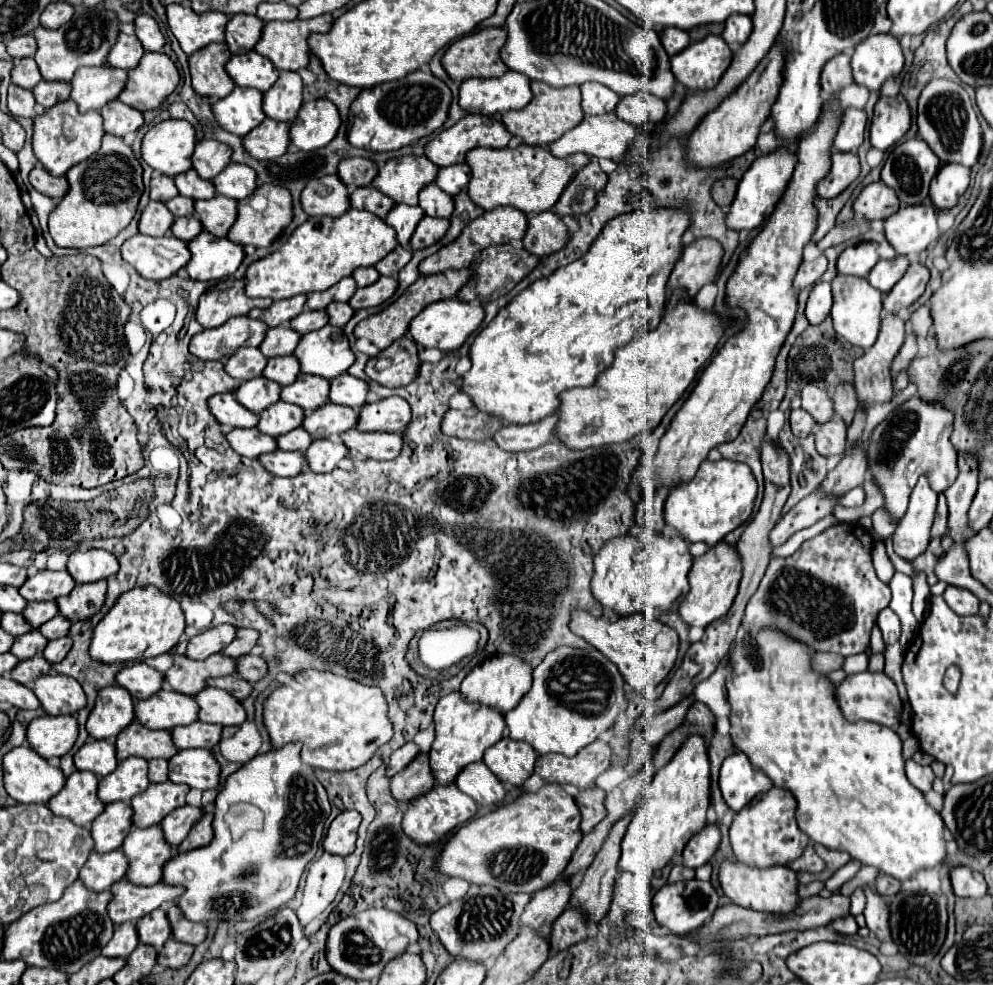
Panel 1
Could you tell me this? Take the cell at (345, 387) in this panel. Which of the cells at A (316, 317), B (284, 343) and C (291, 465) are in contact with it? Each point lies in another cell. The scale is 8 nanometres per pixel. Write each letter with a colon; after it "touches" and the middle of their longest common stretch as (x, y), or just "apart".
A: apart
B: apart
C: apart

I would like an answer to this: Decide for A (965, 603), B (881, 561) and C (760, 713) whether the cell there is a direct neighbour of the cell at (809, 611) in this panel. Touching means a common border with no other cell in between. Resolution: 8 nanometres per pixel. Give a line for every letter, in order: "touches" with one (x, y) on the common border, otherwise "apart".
A: apart
B: touches (873, 565)
C: touches (782, 635)

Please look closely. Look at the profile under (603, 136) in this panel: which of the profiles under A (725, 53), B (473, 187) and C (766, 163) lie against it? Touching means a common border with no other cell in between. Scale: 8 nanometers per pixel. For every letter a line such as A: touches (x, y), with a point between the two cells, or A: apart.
A: apart
B: touches (566, 156)
C: apart

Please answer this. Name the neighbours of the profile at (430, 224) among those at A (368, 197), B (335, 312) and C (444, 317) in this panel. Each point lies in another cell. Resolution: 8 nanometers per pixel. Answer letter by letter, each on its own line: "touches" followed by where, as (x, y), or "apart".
A: apart
B: apart
C: apart

